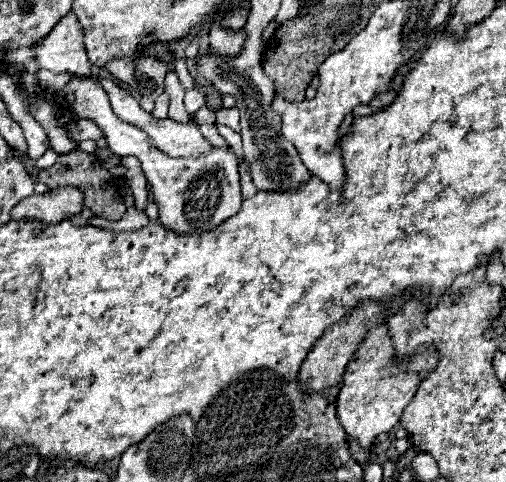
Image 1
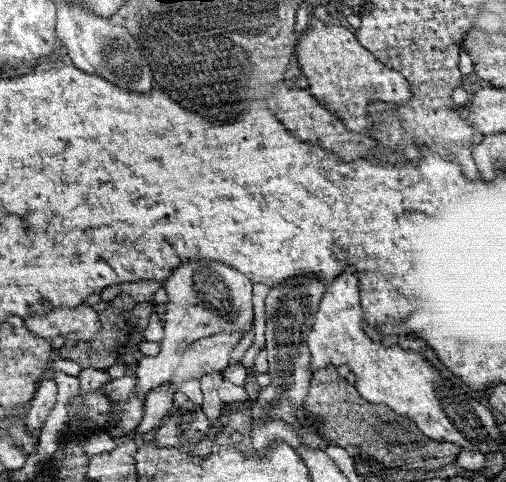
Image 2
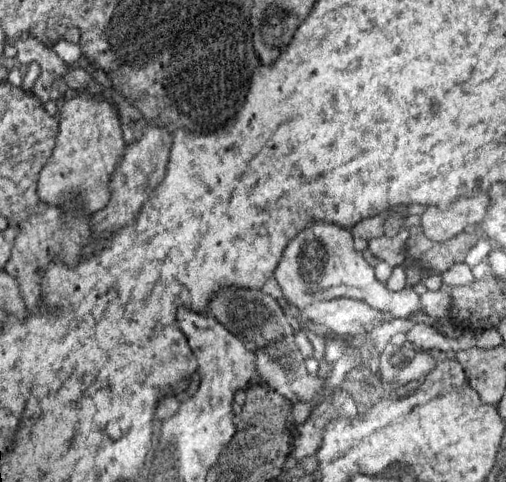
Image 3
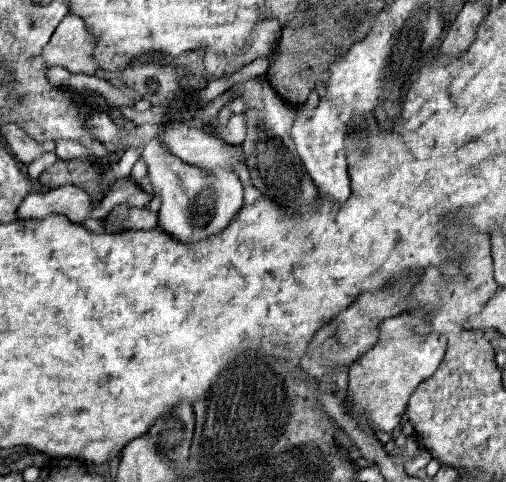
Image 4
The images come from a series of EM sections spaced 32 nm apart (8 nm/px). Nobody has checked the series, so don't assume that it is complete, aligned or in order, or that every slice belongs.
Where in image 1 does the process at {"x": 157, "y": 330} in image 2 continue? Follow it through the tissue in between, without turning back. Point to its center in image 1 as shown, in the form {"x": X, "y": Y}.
{"x": 137, "y": 182}

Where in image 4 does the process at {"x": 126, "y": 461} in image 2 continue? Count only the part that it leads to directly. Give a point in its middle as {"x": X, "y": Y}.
{"x": 72, "y": 47}

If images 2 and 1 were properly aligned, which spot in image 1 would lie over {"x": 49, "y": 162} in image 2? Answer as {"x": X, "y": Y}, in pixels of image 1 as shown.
{"x": 74, "y": 366}

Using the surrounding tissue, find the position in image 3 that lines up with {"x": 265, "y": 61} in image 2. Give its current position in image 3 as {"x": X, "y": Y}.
{"x": 149, "y": 93}

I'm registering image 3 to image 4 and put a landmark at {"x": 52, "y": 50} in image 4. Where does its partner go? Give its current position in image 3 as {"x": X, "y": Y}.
{"x": 502, "y": 363}

